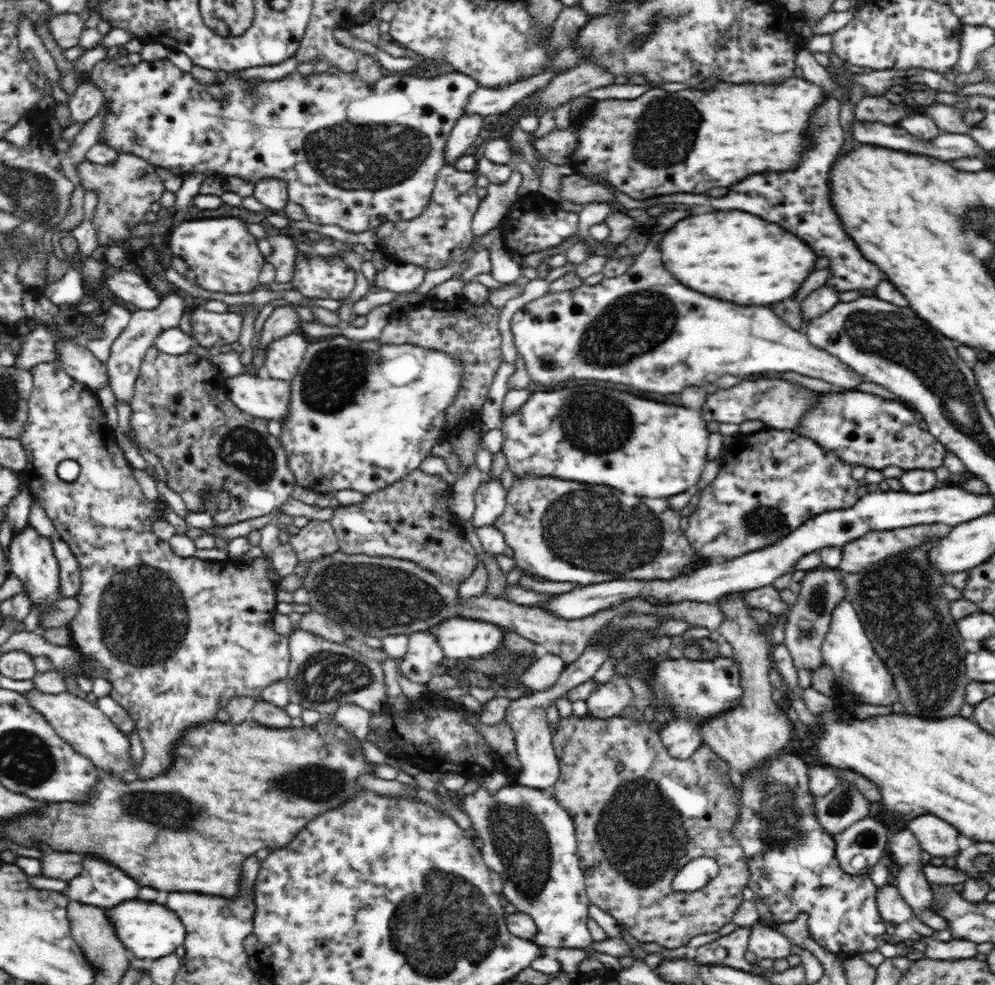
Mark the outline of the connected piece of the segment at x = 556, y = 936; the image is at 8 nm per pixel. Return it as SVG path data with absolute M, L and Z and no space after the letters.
M512 780L491 796L480 784L473 795L463 797L462 808L475 828L475 833L471 832L472 838L483 840L480 855L484 863L501 876L504 900L511 903L518 913L532 917L537 925L537 934L532 942L552 953L559 948L586 949L593 944L587 928L591 903L586 893L584 873L580 868L575 826L564 807L555 798L548 798L542 792Z

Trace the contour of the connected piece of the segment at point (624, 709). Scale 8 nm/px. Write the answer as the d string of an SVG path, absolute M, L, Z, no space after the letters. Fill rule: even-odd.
M614 673L606 684L600 684L596 692L586 698L589 714L598 718L610 718L628 713L634 693L628 686L628 678Z

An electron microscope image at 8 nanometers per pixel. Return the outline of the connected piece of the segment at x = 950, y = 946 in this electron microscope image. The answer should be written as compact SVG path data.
M916 937L925 951L926 958L938 961L956 961L973 958L977 955L977 945L970 940L940 942L933 937Z

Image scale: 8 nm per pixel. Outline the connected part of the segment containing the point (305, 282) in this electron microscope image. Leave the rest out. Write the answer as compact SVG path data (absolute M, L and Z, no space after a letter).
M298 252L293 270L293 286L308 298L332 298L332 300L344 300L350 296L356 286L356 271L348 267L341 256L321 257Z

